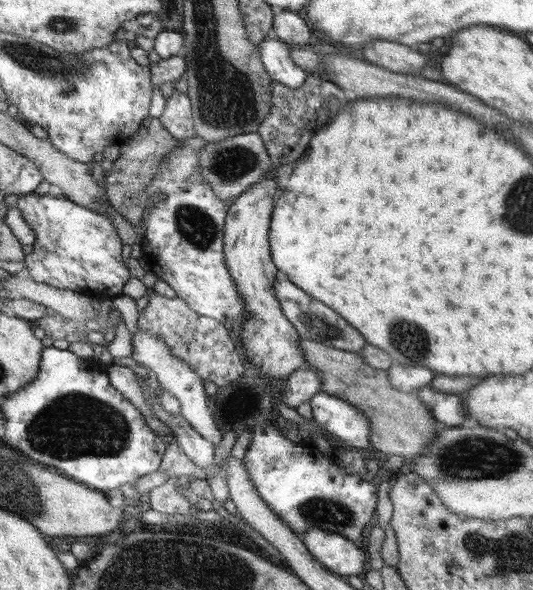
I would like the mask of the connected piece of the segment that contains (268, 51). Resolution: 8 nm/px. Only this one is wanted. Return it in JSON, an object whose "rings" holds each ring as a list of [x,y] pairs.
{"rings":[[[273,32],[267,34],[259,44],[262,63],[271,79],[287,87],[298,89],[306,82],[307,70],[299,67],[291,59],[291,51],[289,44],[279,40],[277,34]]]}

